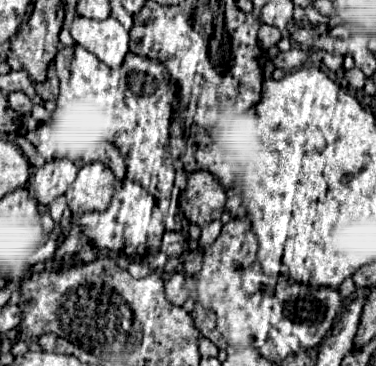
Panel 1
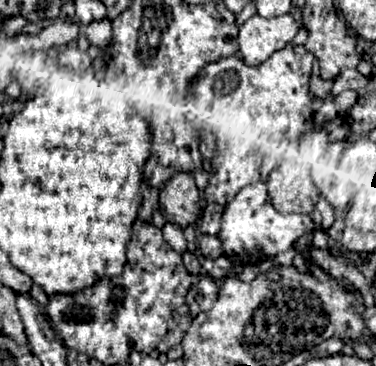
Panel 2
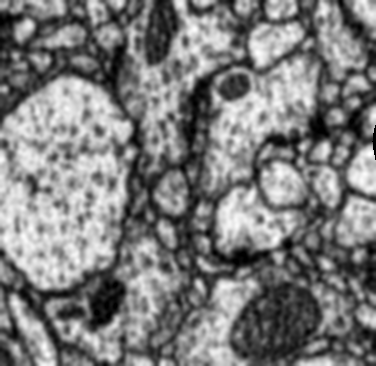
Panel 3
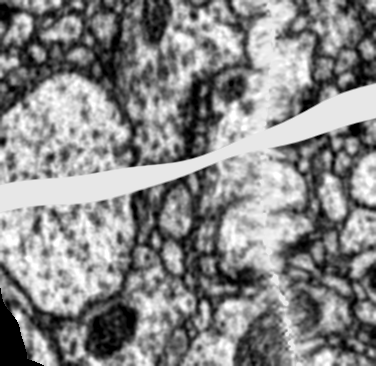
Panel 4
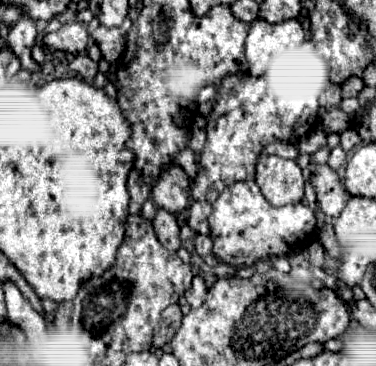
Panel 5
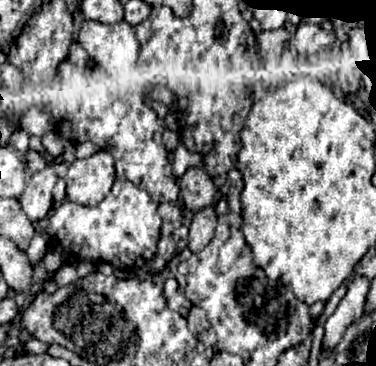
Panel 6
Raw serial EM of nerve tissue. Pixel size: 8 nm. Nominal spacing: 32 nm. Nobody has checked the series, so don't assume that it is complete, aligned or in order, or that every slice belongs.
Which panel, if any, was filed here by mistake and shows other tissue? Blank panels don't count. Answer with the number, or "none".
none

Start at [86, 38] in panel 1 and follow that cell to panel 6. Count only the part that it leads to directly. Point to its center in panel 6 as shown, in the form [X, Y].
[114, 47]

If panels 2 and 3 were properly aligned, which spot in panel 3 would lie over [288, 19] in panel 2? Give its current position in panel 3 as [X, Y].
[296, 22]

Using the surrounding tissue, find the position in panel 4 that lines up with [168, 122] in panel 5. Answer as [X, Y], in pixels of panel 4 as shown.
[168, 125]

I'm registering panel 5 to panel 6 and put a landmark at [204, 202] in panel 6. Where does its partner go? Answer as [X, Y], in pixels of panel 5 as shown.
[164, 201]

